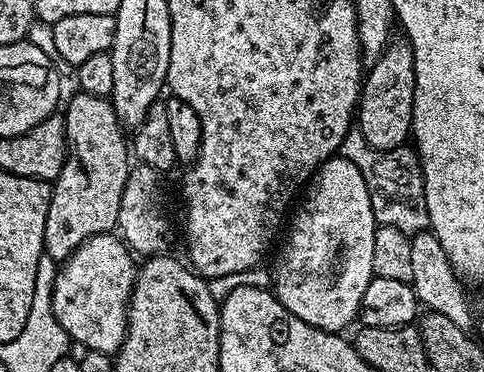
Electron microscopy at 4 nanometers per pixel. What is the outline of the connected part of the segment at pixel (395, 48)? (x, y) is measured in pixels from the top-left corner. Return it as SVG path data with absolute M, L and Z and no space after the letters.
M390 43L381 58L374 65L368 66L361 86L355 125L372 148L399 149L410 140L413 132L413 96L416 86L413 48L407 43Z

